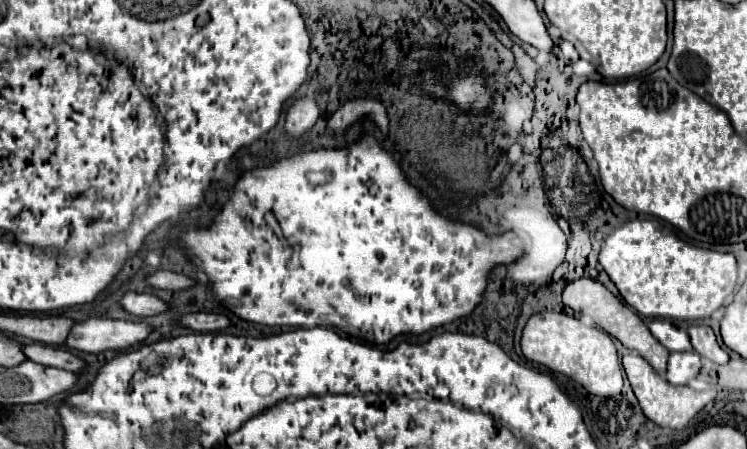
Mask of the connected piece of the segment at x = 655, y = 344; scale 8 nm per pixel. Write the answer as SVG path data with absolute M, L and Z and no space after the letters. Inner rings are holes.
M579 278L575 282L569 282L563 290L563 304L569 306L571 310L579 312L579 314L587 314L595 320L597 326L601 326L607 334L611 334L613 338L617 338L625 348L629 350L637 350L653 368L655 372L659 372L661 376L665 376L667 370L667 360L669 360L669 352L667 348L663 348L659 344L659 340L655 340L649 332L649 328L645 326L645 322L639 318L639 314L625 306L621 300L617 300L601 282L591 280L591 278Z

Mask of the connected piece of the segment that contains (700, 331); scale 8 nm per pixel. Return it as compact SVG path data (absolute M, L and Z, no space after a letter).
M691 326L689 338L691 338L695 352L699 352L701 356L705 356L717 364L729 362L729 354L717 344L717 338L715 338L715 332L711 330L711 326Z

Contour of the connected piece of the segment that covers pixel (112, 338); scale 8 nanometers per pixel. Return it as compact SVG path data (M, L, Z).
M89 318L75 324L65 346L81 352L105 352L105 350L127 350L145 342L153 328L145 322L111 320L111 318Z

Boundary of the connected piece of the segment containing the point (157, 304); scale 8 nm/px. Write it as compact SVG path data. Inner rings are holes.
M127 292L121 300L123 308L135 316L155 316L169 310L169 304L153 294L135 294Z

